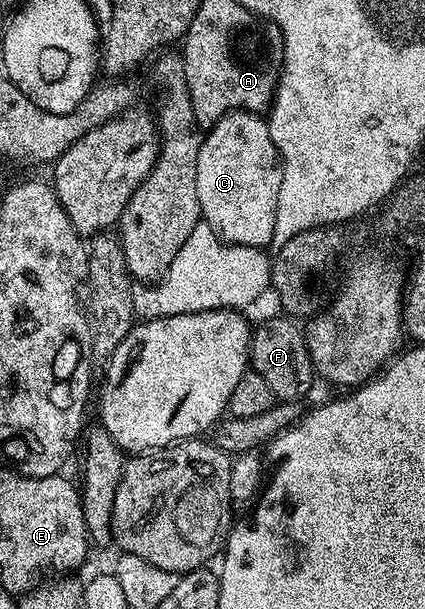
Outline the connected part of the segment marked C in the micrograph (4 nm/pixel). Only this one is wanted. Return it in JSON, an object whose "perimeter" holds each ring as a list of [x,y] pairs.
{"perimeter":[[[234,110],[232,114],[225,114],[216,124],[208,127],[207,133],[201,139],[199,148],[199,160],[195,172],[195,192],[199,196],[199,208],[203,222],[210,226],[224,243],[231,246],[255,246],[268,247],[273,241],[275,232],[275,212],[279,204],[279,184],[281,183],[281,160],[277,152],[277,146],[271,140],[269,123],[260,113],[247,110]]]}

